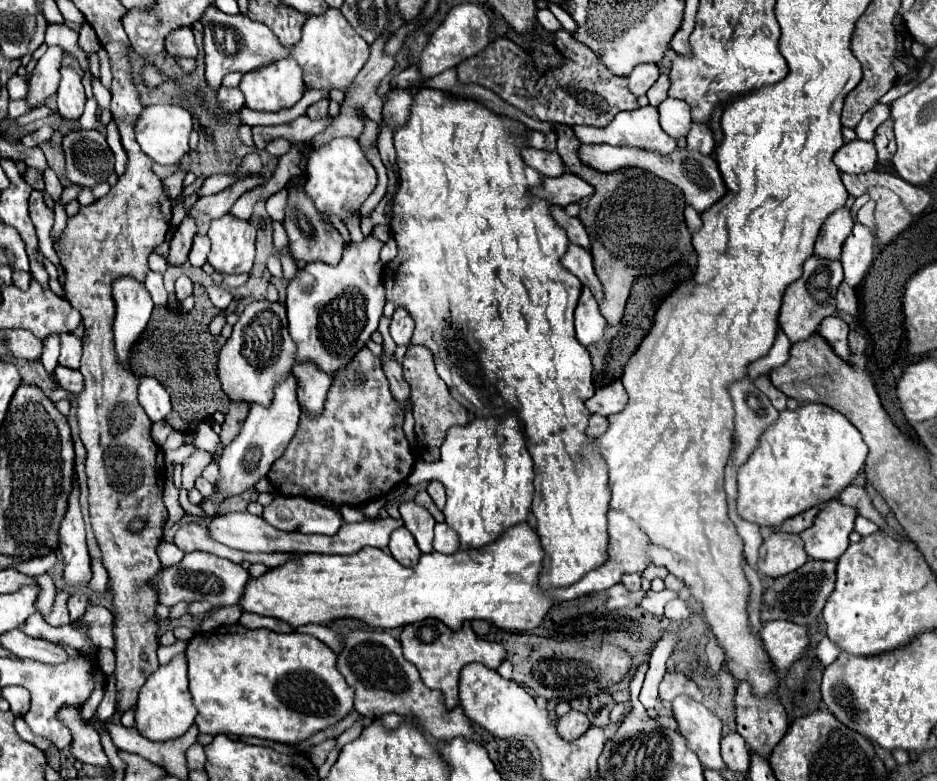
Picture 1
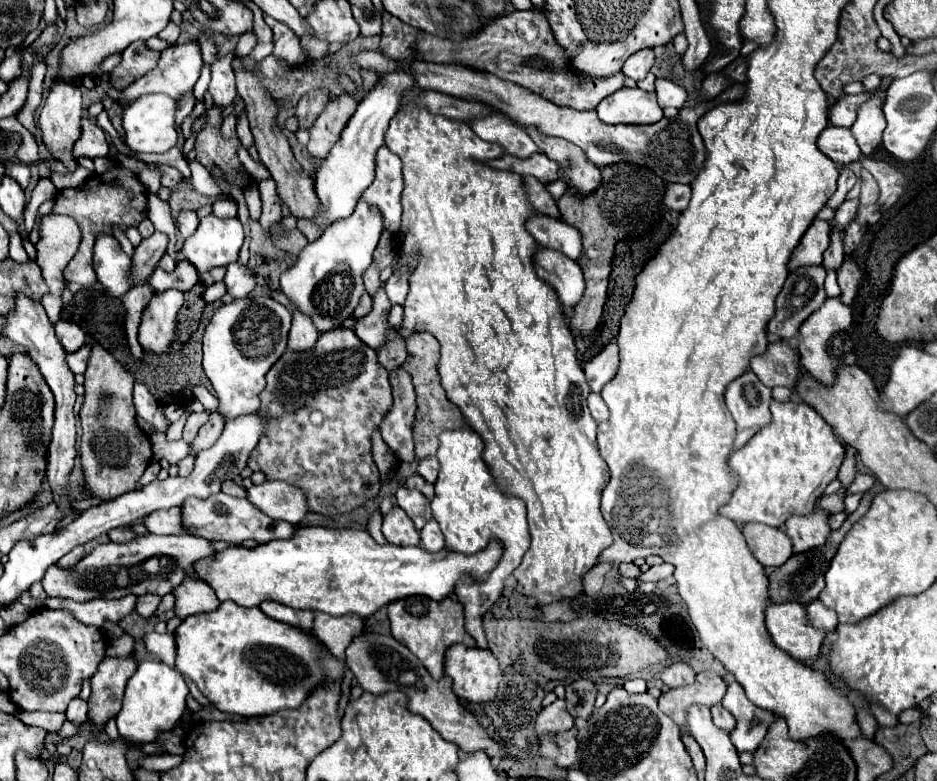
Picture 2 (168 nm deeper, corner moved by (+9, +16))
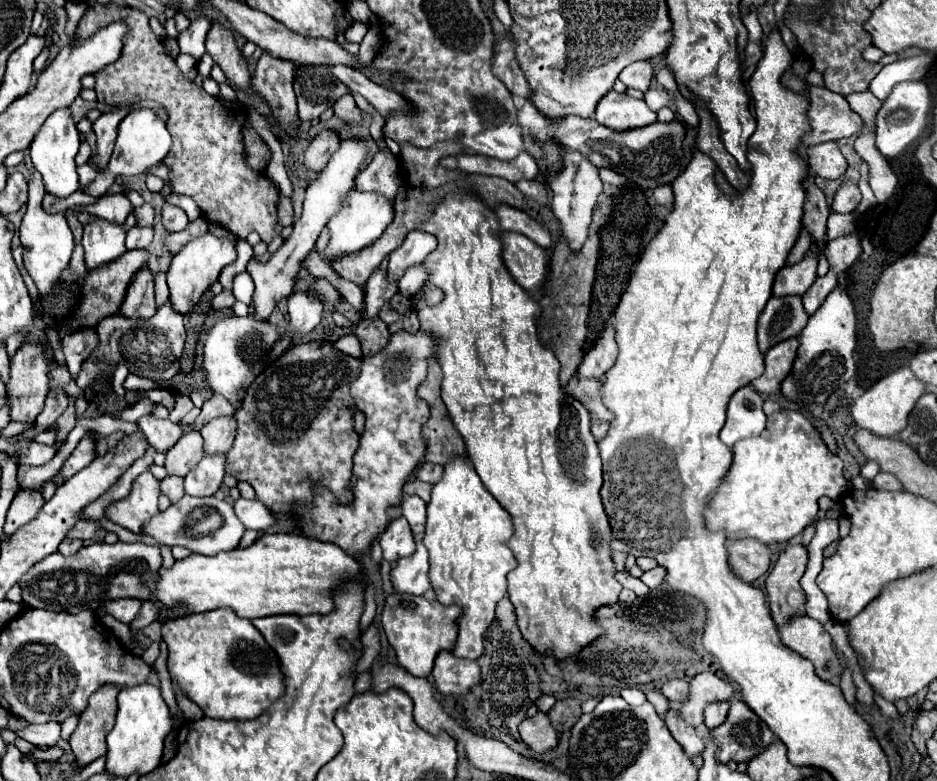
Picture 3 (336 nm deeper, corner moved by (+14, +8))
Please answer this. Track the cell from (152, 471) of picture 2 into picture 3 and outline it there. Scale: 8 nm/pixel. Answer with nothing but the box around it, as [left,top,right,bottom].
[4,490,44,534]

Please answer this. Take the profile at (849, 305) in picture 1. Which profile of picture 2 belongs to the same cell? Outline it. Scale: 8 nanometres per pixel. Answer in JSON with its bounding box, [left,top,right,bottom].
[823,226,843,270]

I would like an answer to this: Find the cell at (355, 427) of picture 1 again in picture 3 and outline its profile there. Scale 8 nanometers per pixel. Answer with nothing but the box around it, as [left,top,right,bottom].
[226,340,362,514]

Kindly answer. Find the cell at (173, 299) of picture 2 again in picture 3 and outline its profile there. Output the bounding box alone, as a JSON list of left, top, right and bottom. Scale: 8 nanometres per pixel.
[76,300,186,388]

